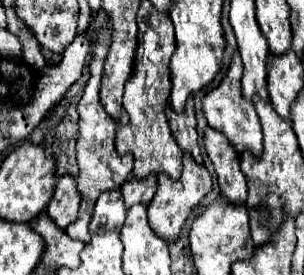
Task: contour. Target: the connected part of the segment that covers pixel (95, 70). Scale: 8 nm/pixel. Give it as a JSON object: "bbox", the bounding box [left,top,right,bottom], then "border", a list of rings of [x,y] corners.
{"bbox":[66,26,134,242],"border":[[[102,26],[102,30],[98,32],[94,44],[92,44],[92,60],[88,64],[90,68],[90,80],[86,82],[86,88],[78,100],[78,114],[80,114],[80,120],[78,120],[78,126],[80,126],[80,134],[78,134],[78,140],[76,140],[76,160],[78,160],[78,168],[80,168],[80,174],[76,178],[76,188],[82,196],[82,202],[80,202],[80,212],[78,212],[78,218],[66,228],[66,234],[70,238],[76,238],[76,240],[82,240],[82,242],[88,242],[90,240],[90,232],[88,232],[88,224],[90,224],[90,218],[92,218],[92,212],[94,212],[94,204],[96,204],[96,194],[102,194],[106,190],[116,190],[124,184],[124,180],[130,178],[132,174],[132,164],[134,164],[134,158],[132,154],[124,154],[120,156],[114,148],[114,136],[116,136],[116,128],[118,126],[124,126],[128,124],[129,117],[124,108],[122,108],[121,116],[119,120],[114,120],[112,116],[108,116],[100,104],[100,98],[98,98],[98,90],[100,90],[100,78],[102,78],[102,66],[104,66],[104,60],[106,60],[106,54],[108,54],[108,44],[110,44],[110,28],[108,26]]]}

